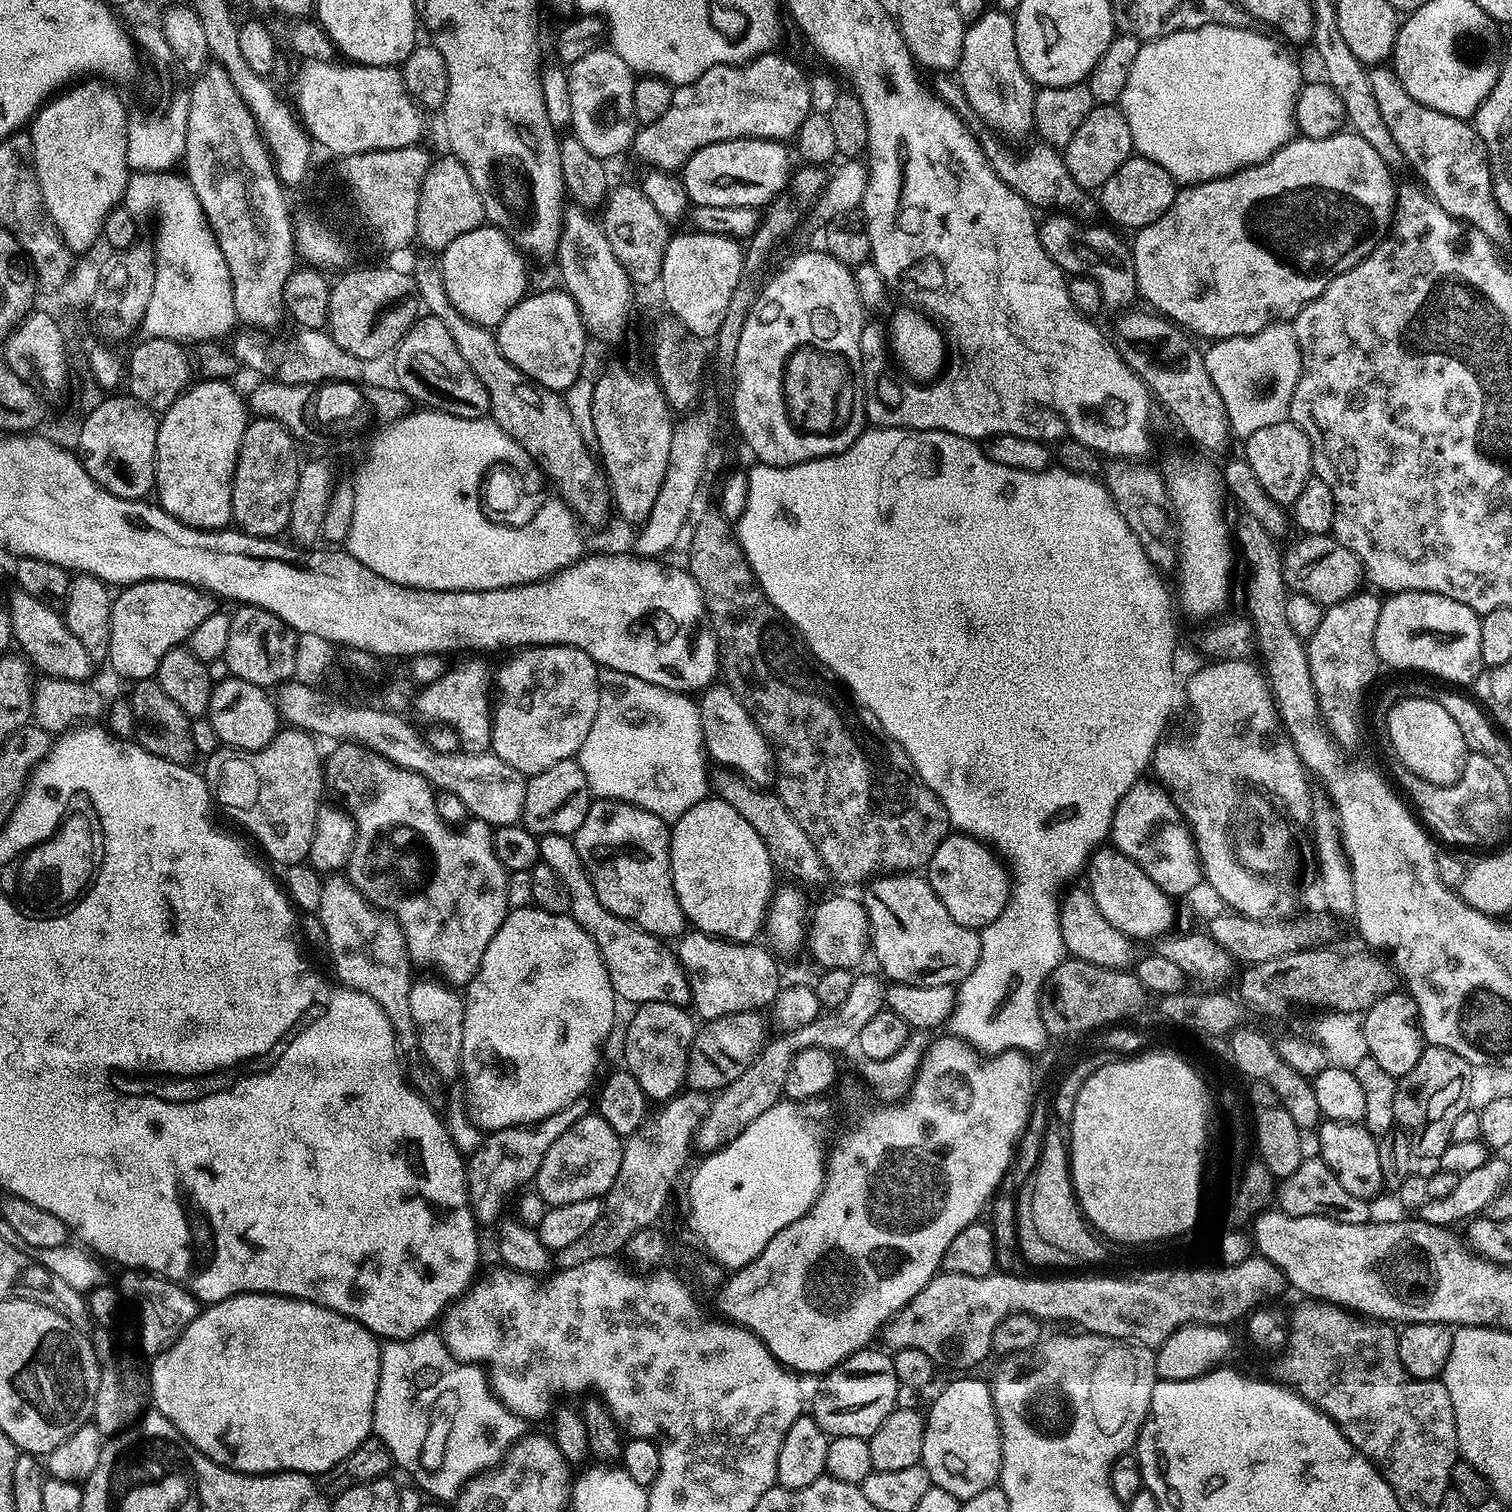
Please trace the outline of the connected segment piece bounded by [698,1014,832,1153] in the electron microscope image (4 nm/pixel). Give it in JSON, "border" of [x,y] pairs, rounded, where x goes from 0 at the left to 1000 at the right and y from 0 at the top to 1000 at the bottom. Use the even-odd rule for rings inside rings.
{"border":[[[544,671],[538,673],[538,676],[533,676],[533,679],[519,682],[516,684],[519,685],[515,686],[514,688],[509,687],[501,697],[501,700],[499,700],[499,702],[496,702],[496,705],[493,705],[493,708],[491,708],[491,710],[488,710],[488,713],[483,716],[483,718],[476,720],[473,727],[470,728],[468,737],[463,742],[462,757],[462,759],[463,757],[466,759],[466,763],[479,759],[486,751],[491,750],[491,747],[493,747],[493,745],[496,745],[499,739],[502,739],[503,737],[507,737],[507,734],[517,729],[520,710],[526,698],[534,693],[548,693],[550,691],[550,675],[548,672],[550,671]]]}

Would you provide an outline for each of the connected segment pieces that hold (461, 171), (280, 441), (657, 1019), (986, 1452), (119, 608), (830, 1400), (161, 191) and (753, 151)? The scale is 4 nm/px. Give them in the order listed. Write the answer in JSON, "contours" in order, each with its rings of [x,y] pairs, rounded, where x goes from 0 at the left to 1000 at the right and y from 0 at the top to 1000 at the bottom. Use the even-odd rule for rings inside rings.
{"contours":[[[[293,103],[286,105],[276,128],[275,159],[288,165],[293,165],[298,163],[298,160],[300,160],[300,157],[306,157],[306,155],[311,155],[311,152],[321,147],[319,131],[316,126],[313,126],[313,120],[311,120],[308,110],[306,110],[306,107],[303,107],[300,103]]],[[[169,276],[165,280],[160,290],[153,317],[153,344],[158,351],[166,354],[183,356],[186,354],[185,351],[187,353],[190,350],[192,345],[192,335],[194,332],[194,324],[197,321],[200,309],[199,305],[196,305],[195,295],[196,296],[194,289],[184,278]]],[[[440,663],[424,664],[419,669],[421,670],[413,685],[413,704],[415,709],[421,714],[429,728],[441,729],[453,719],[455,700],[462,679],[461,675],[456,669],[455,673],[454,669],[454,666]]],[[[630,913],[619,923],[616,932],[613,932],[611,940],[611,953],[610,954],[610,968],[615,975],[617,982],[631,988],[631,991],[639,993],[644,988],[657,983],[661,978],[663,967],[663,951],[661,941],[659,937],[659,931],[654,913]]],[[[95,384],[93,386],[86,386],[81,390],[80,394],[74,397],[74,408],[73,409],[73,427],[71,428],[71,441],[73,440],[84,451],[100,450],[104,443],[104,438],[114,429],[120,428],[126,419],[135,409],[139,409],[142,404],[141,395],[127,389],[125,386],[112,385],[112,384]]],[[[577,894],[565,894],[564,897],[560,897],[554,905],[544,908],[543,913],[545,913],[540,924],[536,926],[536,935],[548,950],[575,950],[593,931],[595,915],[591,909],[589,896],[587,894]]],[[[87,114],[82,126],[81,136],[88,142],[94,143],[98,140],[105,142],[105,156],[102,159],[104,181],[94,211],[95,222],[117,226],[145,226],[148,224],[146,222],[150,223],[157,214],[152,176],[149,176],[149,171],[147,171],[147,165],[128,124],[124,117],[117,115]]],[[[481,93],[464,97],[451,112],[452,127],[458,136],[505,138],[521,124],[522,110],[519,97],[514,93]]]]}

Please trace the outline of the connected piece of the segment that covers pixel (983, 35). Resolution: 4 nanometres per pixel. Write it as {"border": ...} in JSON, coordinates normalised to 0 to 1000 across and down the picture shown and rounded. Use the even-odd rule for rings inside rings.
{"border":[[[651,7],[646,13],[638,18],[634,48],[635,58],[644,75],[651,79],[656,84],[654,85],[667,91],[677,90],[683,87],[683,76],[686,59],[679,46],[676,46],[676,41],[673,41],[671,13],[666,7]]]}

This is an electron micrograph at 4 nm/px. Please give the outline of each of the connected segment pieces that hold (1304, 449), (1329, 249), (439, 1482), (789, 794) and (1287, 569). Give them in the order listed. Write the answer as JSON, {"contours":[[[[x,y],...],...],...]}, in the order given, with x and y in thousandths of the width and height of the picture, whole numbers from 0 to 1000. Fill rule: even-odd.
{"contours":[[[[851,277],[830,285],[824,289],[822,294],[822,304],[825,305],[827,311],[829,311],[829,316],[832,316],[835,324],[843,333],[854,335],[858,327],[861,327],[861,321],[864,321],[869,313],[866,290],[864,290],[862,285],[855,278]]],[[[895,86],[883,87],[880,91],[863,93],[855,91],[848,96],[839,106],[833,108],[827,108],[826,111],[821,111],[819,114],[814,114],[813,116],[806,116],[805,119],[798,119],[794,122],[787,122],[778,126],[776,134],[769,144],[764,146],[761,149],[753,151],[751,154],[751,159],[748,159],[749,173],[751,182],[751,190],[753,195],[760,198],[761,203],[767,208],[773,211],[776,214],[785,218],[789,223],[797,222],[799,226],[811,225],[817,222],[828,222],[832,221],[840,214],[845,212],[855,212],[860,205],[872,194],[880,189],[885,181],[890,181],[898,173],[903,172],[918,155],[921,148],[921,141],[923,140],[924,122],[921,122],[921,112],[914,107],[911,101],[903,91]]],[[[284,880],[278,881],[276,884],[272,884],[270,886],[258,886],[256,887],[251,892],[251,922],[249,926],[249,941],[247,942],[248,952],[253,953],[257,956],[259,960],[259,964],[263,972],[265,971],[271,976],[272,981],[277,984],[281,990],[288,990],[289,993],[297,993],[301,993],[302,991],[310,983],[310,981],[318,975],[323,974],[329,970],[336,962],[337,958],[347,949],[347,940],[342,937],[336,931],[335,929],[331,925],[326,920],[324,915],[324,910],[318,903],[308,902],[306,899],[302,899],[298,894],[296,894],[296,890],[294,889],[293,883],[290,880]]],[[[472,340],[472,341],[468,341],[466,344],[461,345],[460,350],[458,352],[458,358],[455,360],[454,377],[458,380],[459,385],[462,385],[463,392],[466,396],[467,409],[471,419],[474,420],[478,452],[481,453],[481,456],[488,462],[488,464],[491,464],[491,467],[495,470],[496,475],[500,478],[503,485],[508,489],[508,492],[511,495],[513,526],[515,526],[516,530],[519,531],[520,536],[525,541],[525,544],[528,544],[528,546],[530,546],[530,549],[533,549],[533,554],[536,554],[536,557],[538,557],[545,573],[548,575],[548,580],[551,583],[556,582],[558,585],[566,585],[568,582],[571,583],[580,578],[603,578],[613,573],[618,562],[628,552],[627,539],[623,530],[608,517],[608,513],[606,511],[606,508],[602,504],[599,496],[597,496],[597,493],[594,493],[594,491],[591,491],[585,485],[581,475],[578,475],[578,472],[575,472],[575,470],[569,468],[568,466],[559,460],[556,453],[551,449],[548,442],[535,431],[534,426],[522,415],[514,402],[509,398],[507,393],[503,390],[503,387],[500,386],[500,382],[495,374],[492,365],[489,363],[482,345],[479,344],[478,341]]],[[[860,354],[860,357],[855,358],[853,362],[850,362],[848,365],[849,372],[849,388],[853,392],[858,394],[863,394],[869,398],[872,398],[874,401],[879,399],[884,399],[890,396],[893,396],[900,388],[899,383],[903,383],[903,379],[902,374],[899,372],[893,364],[890,364],[890,361],[888,361],[884,358],[883,354],[877,354],[863,354]]]]}

